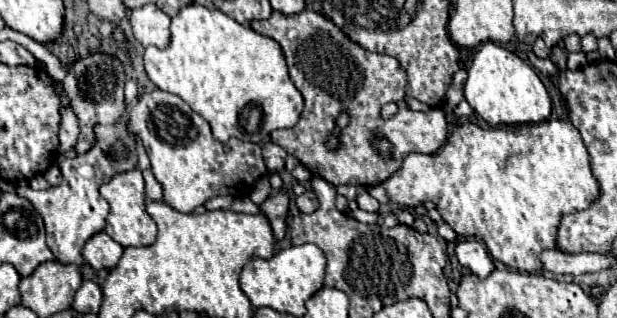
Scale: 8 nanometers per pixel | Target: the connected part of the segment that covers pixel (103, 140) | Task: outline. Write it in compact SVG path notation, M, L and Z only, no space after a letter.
M116 122L112 126L98 126L96 128L96 144L78 158L66 158L58 162L62 170L62 184L56 188L48 188L44 192L34 192L30 186L16 186L16 194L30 200L36 212L40 212L44 226L46 226L46 242L52 254L60 264L76 264L82 266L82 248L84 244L106 226L108 204L100 198L98 188L106 184L114 174L126 172L136 168L136 148L134 138L126 130L124 124Z

